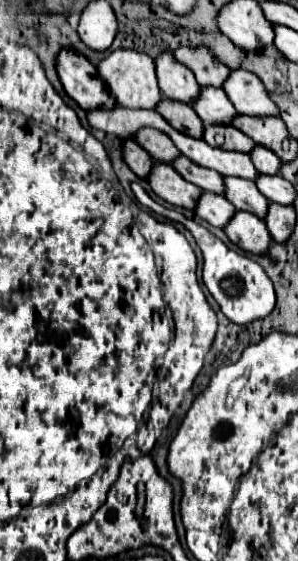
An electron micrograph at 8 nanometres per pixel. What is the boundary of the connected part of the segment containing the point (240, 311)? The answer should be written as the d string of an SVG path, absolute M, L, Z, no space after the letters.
M132 182L131 189L136 201L141 206L151 209L157 215L163 215L171 221L179 221L191 231L191 235L195 237L195 241L197 241L197 245L203 253L203 283L209 289L209 293L215 297L215 301L219 303L219 307L221 307L221 311L227 319L231 319L233 323L245 325L245 323L251 323L255 319L267 317L273 311L273 307L275 307L273 283L271 283L271 279L267 277L267 273L263 271L263 267L259 263L255 263L253 259L249 259L249 257L245 257L245 255L241 255L233 249L229 249L219 237L215 237L209 229L195 223L193 219L187 219L185 215L181 215L173 209L167 209L167 207L159 205L157 201L153 201L138 182Z

